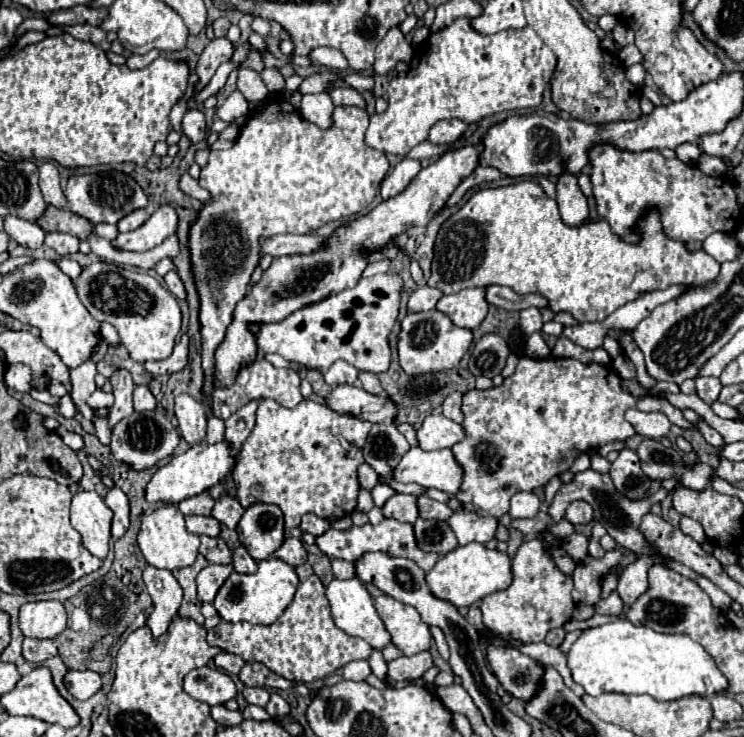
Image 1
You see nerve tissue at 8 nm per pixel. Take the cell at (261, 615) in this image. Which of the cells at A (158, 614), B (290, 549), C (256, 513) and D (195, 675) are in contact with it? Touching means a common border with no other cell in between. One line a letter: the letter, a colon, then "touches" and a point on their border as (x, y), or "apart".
A: apart
B: touches (284, 561)
C: touches (265, 558)
D: apart

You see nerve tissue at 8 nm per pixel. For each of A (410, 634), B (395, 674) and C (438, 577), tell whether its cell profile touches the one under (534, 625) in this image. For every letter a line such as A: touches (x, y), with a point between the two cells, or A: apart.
A: apart
B: apart
C: touches (501, 590)

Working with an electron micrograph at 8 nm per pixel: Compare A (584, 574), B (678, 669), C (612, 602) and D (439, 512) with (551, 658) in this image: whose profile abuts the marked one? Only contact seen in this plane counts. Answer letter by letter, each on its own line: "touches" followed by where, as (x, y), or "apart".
A: apart
B: touches (572, 676)
C: apart
D: apart

